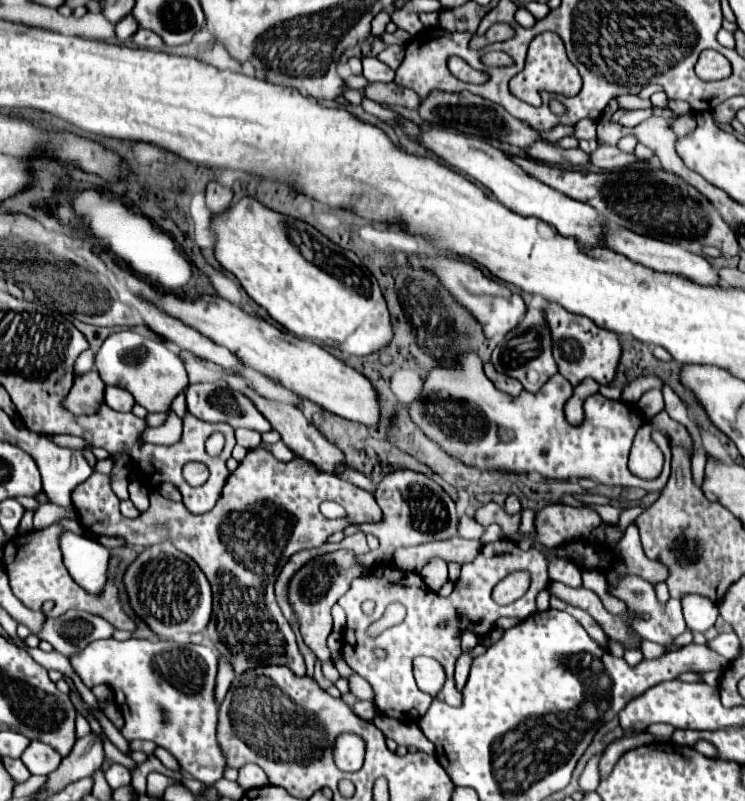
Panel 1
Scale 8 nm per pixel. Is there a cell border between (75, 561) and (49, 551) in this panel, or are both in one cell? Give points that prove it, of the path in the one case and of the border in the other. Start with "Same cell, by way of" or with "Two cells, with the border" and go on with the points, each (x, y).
Two cells, with the border (63, 530), (63, 533), (59, 536), (58, 545), (60, 546), (66, 569), (70, 572), (72, 579), (83, 590), (86, 590), (90, 595), (97, 595)

